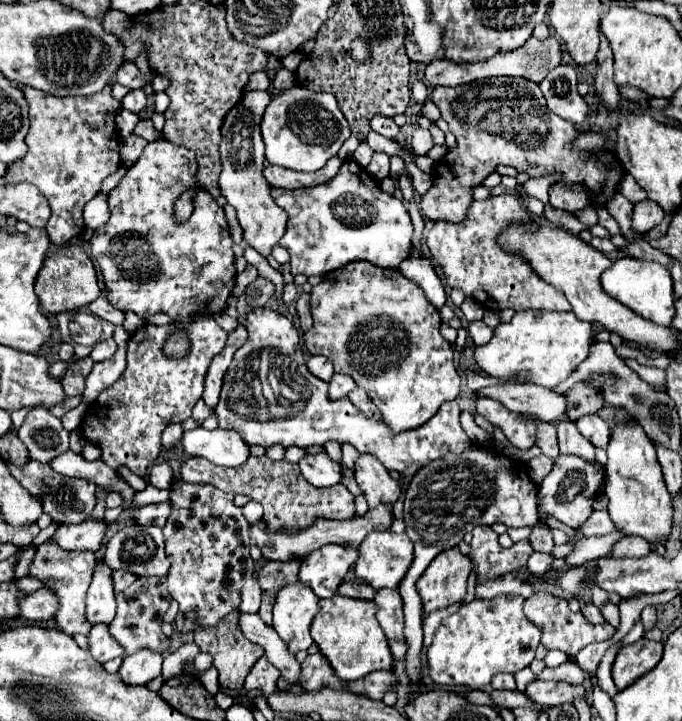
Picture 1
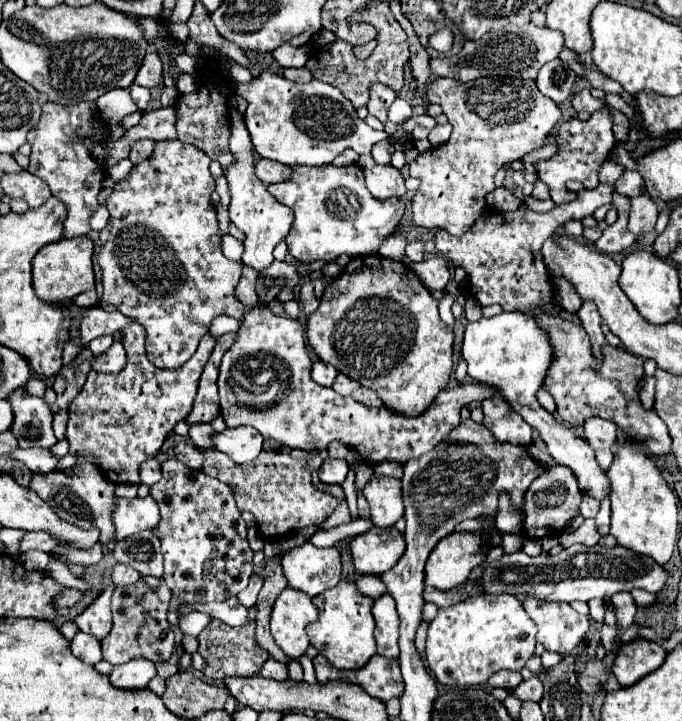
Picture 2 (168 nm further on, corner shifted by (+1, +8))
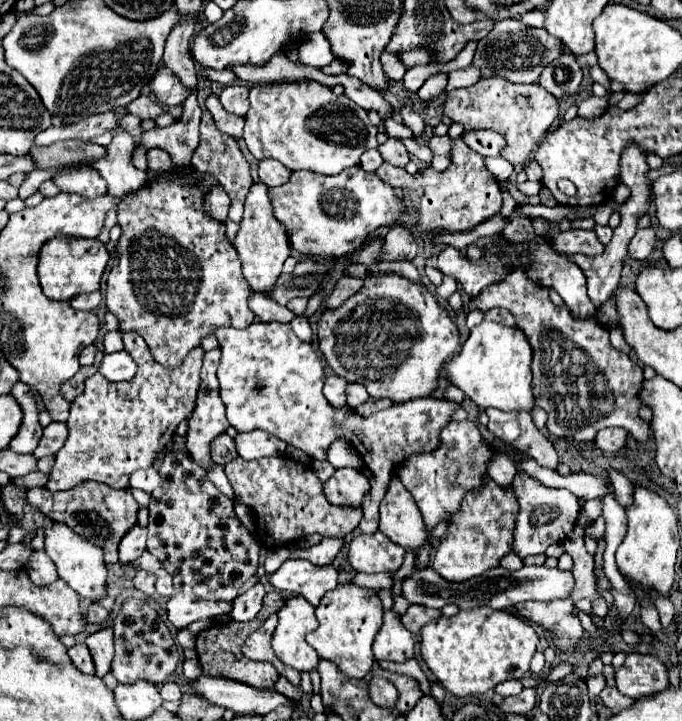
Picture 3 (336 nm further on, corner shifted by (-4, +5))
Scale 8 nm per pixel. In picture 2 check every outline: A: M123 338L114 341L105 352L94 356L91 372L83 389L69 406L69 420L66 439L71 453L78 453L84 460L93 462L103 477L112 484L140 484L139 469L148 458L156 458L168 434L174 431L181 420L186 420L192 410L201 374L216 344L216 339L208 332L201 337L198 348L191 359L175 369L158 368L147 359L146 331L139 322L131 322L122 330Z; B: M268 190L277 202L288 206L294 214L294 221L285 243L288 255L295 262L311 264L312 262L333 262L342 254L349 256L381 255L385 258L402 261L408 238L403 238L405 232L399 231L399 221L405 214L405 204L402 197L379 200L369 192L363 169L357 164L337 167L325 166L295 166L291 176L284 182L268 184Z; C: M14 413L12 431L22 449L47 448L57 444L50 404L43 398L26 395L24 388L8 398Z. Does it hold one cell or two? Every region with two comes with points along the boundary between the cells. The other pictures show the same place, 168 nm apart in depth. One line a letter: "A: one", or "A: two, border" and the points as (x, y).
A: two, border (120, 340), (125, 351), (125, 364), (122, 368), (117, 372), (96, 372), (92, 370)
B: two, border (399, 231), (392, 233), (381, 243), (377, 250), (378, 254)
C: one

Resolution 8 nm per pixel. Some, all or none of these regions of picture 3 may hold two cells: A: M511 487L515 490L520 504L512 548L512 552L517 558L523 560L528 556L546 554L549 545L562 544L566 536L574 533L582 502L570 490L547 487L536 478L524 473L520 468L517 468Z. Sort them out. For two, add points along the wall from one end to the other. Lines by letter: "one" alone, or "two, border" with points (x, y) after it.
A: one

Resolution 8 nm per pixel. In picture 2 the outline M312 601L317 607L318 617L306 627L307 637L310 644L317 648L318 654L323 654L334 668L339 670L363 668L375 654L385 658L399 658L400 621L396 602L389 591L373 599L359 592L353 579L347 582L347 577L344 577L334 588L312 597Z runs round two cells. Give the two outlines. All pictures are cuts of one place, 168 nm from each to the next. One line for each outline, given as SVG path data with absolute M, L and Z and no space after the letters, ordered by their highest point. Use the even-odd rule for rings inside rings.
M342 578L334 588L312 597L317 607L318 617L306 627L310 644L323 654L334 668L339 670L356 670L363 668L372 656L377 654L377 642L374 631L376 622L372 614L374 599L357 590L353 579L347 582Z
M389 591L374 598L372 614L376 622L374 636L377 642L377 654L385 658L398 659L400 656L398 645L400 621L396 602Z

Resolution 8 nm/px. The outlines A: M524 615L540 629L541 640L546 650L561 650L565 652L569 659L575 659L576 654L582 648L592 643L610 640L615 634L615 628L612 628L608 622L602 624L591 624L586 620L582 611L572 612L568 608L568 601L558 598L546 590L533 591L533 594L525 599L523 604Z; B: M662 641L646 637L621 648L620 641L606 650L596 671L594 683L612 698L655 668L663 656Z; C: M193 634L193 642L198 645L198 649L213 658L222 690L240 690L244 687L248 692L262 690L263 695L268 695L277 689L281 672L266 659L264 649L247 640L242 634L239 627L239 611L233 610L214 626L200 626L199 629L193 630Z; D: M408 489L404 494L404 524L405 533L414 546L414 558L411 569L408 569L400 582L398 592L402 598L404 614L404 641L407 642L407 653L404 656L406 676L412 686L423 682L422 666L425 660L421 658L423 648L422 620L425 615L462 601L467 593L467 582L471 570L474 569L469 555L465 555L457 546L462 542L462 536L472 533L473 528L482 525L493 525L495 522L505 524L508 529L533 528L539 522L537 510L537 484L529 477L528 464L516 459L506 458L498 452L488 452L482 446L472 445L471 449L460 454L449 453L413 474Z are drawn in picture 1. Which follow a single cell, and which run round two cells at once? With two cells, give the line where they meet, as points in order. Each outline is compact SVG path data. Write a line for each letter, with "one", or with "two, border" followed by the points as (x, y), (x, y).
A: one
B: two, border (621, 648), (615, 655), (610, 668), (613, 683), (619, 690)
C: two, border (264, 656), (249, 670), (243, 686)
D: two, border (456, 546), (444, 549), (415, 581), (424, 615)

